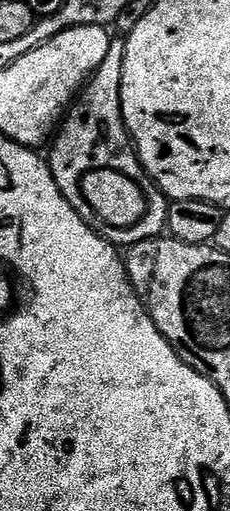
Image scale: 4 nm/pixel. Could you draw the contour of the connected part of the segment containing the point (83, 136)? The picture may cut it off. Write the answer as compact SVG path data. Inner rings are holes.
M113 38L107 58L94 70L79 95L73 100L63 123L52 137L53 149L47 152L47 163L53 172L55 182L64 196L68 196L77 213L85 219L96 219L94 208L86 209L85 196L79 193L79 182L89 172L111 170L114 179L132 182L135 178L147 179L149 184L149 232L147 240L160 237L167 228L167 214L170 201L157 184L145 173L145 167L137 158L137 149L133 147L133 138L123 118L121 105L121 83L123 82L123 58L125 57L125 40Z

